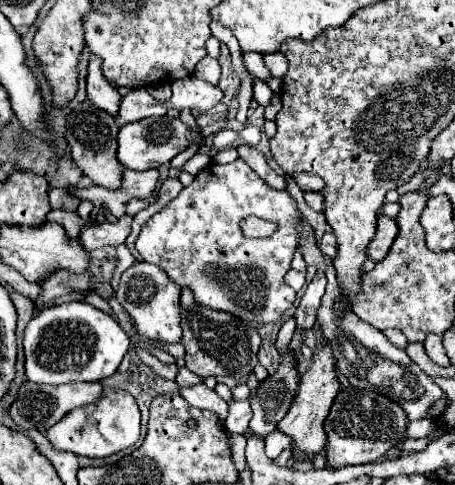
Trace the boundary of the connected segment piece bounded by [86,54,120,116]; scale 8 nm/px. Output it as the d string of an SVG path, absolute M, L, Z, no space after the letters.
M90 54L88 56L88 76L86 76L86 92L92 104L106 110L108 114L118 114L120 94L118 90L102 76L102 58Z

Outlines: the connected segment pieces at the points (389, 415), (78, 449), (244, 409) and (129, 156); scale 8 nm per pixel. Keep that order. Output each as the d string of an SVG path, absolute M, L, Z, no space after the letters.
M342 386L330 414L324 422L328 442L326 442L326 466L328 468L344 468L356 464L378 462L386 456L386 452L400 442L406 440L406 412L386 396L378 394L376 390L356 388L356 386Z
M104 388L102 398L98 402L90 406L74 408L74 412L68 412L58 424L54 424L46 432L46 438L52 442L54 448L74 452L78 456L90 456L90 458L104 458L128 446L134 446L138 436L140 436L138 404L130 392L118 388Z
M248 400L232 402L232 404L230 404L230 414L228 414L226 422L224 422L226 430L232 432L232 434L244 434L248 428L251 414L252 410Z
M170 116L162 118L146 118L132 124L124 124L118 132L118 160L124 168L130 170L150 170L158 168L164 162L170 162L180 150L184 150L190 142L200 142L200 130L188 130L182 120L174 120Z

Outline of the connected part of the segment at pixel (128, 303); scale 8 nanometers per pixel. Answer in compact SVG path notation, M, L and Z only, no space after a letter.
M136 262L132 264L120 280L120 288L116 292L116 300L126 308L130 314L136 330L154 342L164 342L164 344L176 344L182 338L182 328L180 328L180 288L160 270L154 268L152 264L146 262Z

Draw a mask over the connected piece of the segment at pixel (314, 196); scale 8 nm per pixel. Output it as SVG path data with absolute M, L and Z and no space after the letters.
M304 192L304 200L306 204L314 210L314 212L322 212L324 210L324 200L322 200L322 194L320 192Z

